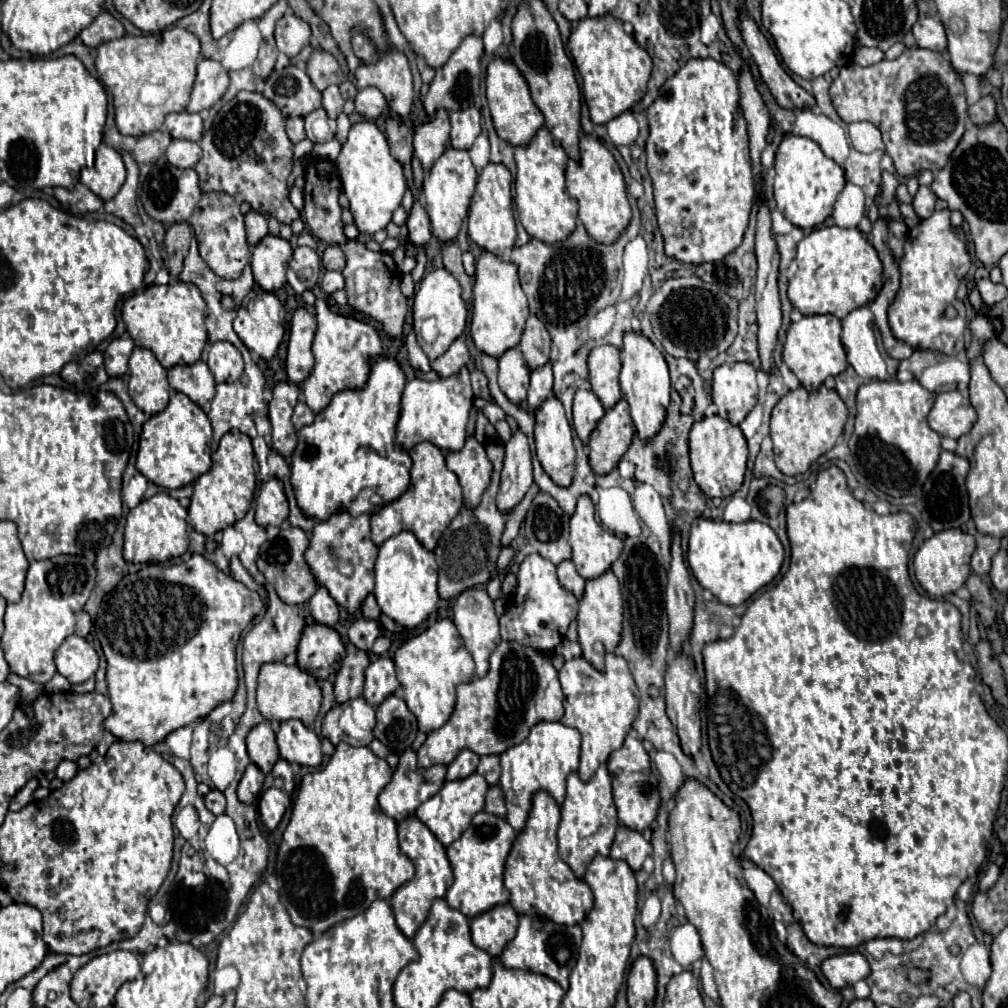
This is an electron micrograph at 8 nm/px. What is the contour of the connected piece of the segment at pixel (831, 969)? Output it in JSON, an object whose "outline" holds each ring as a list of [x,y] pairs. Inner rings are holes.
{"outline":[[[846,952],[846,954],[838,954],[838,956],[824,960],[822,972],[828,978],[832,988],[842,990],[842,988],[852,986],[858,980],[866,978],[868,972],[870,972],[870,964],[868,964],[864,954]]]}

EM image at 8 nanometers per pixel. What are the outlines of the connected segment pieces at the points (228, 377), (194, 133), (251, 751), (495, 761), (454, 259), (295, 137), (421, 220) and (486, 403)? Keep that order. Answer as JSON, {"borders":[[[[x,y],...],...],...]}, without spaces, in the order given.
{"borders":[[[[214,342],[208,350],[206,364],[216,382],[236,382],[244,372],[242,356],[230,342]]],[[[172,112],[165,118],[165,127],[173,139],[200,140],[202,138],[202,118],[190,112]]],[[[268,720],[258,724],[256,728],[250,730],[246,738],[246,748],[250,760],[264,772],[272,772],[272,766],[276,764],[278,756],[278,746],[276,746],[276,736],[272,732],[272,726]]],[[[482,756],[476,772],[480,772],[480,776],[484,776],[490,786],[496,786],[500,780],[500,758],[498,756]]],[[[450,242],[448,246],[440,246],[440,248],[442,248],[444,268],[454,274],[454,278],[462,286],[462,298],[466,302],[470,302],[472,300],[472,280],[470,280],[470,276],[462,268],[462,250],[460,250],[460,244],[458,242]]],[[[288,118],[286,120],[286,134],[288,138],[296,144],[298,140],[306,138],[306,132],[304,132],[304,120],[302,118]]],[[[414,200],[406,226],[408,226],[410,240],[412,240],[416,246],[424,246],[424,244],[430,242],[430,238],[432,238],[430,220],[428,220],[426,210],[424,210],[424,206],[420,204],[420,200]]],[[[476,398],[476,400],[474,400],[474,406],[476,406],[476,410],[482,410],[482,414],[484,414],[484,416],[486,416],[492,424],[504,418],[502,408],[498,408],[492,400],[486,400],[486,398]]]]}

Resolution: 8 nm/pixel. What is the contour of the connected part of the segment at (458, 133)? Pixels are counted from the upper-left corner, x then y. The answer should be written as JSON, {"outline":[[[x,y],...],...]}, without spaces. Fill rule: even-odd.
{"outline":[[[472,106],[472,108],[460,110],[460,112],[452,112],[450,124],[452,124],[450,144],[454,148],[470,150],[476,136],[480,134],[480,110]]]}

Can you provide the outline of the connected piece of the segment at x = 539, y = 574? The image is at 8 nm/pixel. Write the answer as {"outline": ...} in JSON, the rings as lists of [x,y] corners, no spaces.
{"outline":[[[530,554],[520,564],[516,592],[506,612],[500,616],[502,640],[516,640],[528,648],[534,648],[536,652],[548,654],[562,642],[568,624],[574,618],[576,618],[576,598],[560,586],[556,578],[556,566],[550,560],[542,558],[540,554]]]}

